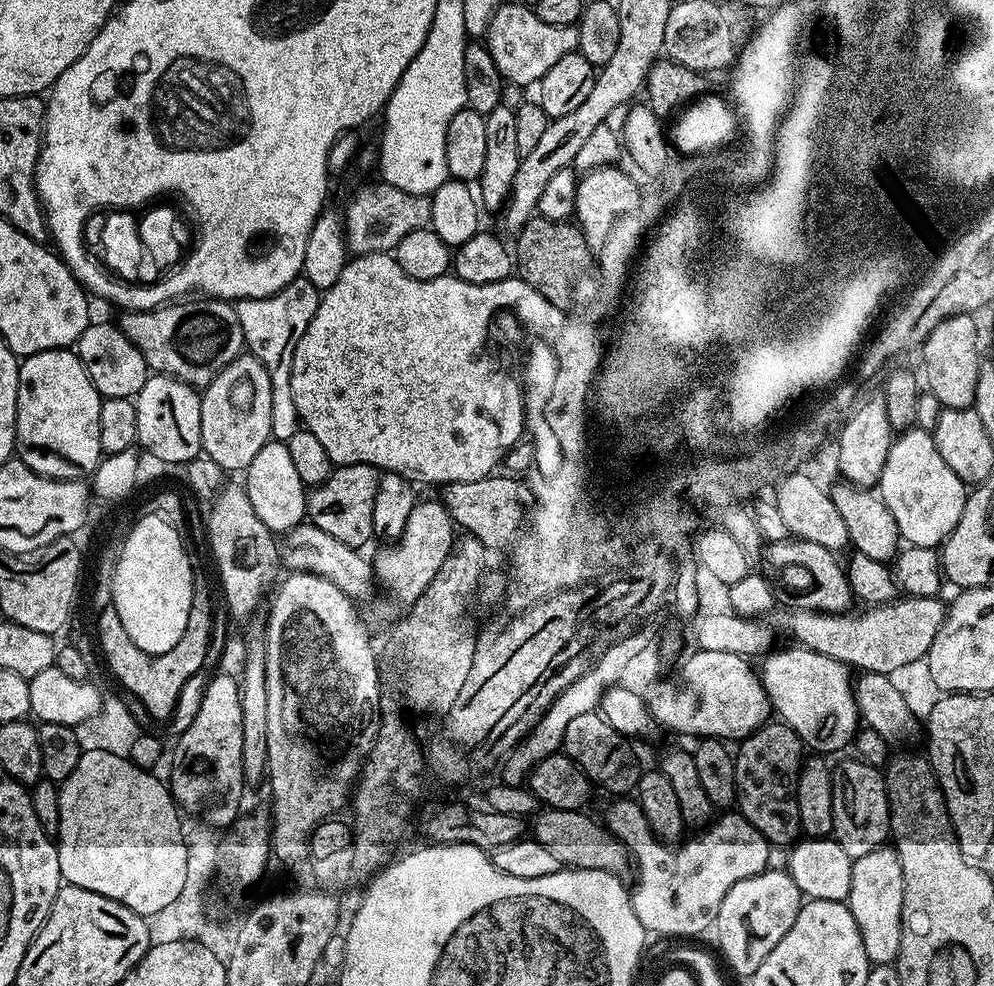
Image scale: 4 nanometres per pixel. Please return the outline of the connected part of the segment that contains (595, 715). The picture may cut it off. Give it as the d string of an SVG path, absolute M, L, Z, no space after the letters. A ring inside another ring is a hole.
M599 711L579 715L571 719L566 728L563 755L578 765L593 785L605 788L612 794L628 794L635 789L642 775L642 768L636 765L636 756L632 753L629 737L622 735L610 722L606 722Z

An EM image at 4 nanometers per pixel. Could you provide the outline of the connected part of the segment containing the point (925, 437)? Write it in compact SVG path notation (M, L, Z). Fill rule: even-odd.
M913 426L893 439L886 466L882 466L878 495L894 514L903 541L913 548L936 548L943 545L954 526L958 526L958 518L962 518L966 485L938 454L932 433Z

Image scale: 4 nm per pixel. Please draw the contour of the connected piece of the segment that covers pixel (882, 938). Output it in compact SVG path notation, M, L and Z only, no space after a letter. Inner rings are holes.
M881 846L870 850L870 854L862 854L852 861L850 874L850 894L846 901L850 914L854 914L854 922L862 934L862 946L866 950L869 965L892 964L898 954L898 946L902 942L902 894L904 879L902 878L902 862L898 862L895 847Z

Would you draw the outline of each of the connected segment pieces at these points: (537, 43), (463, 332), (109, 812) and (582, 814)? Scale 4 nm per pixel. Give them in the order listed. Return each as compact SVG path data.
M501 3L500 8L493 14L486 43L490 54L494 58L494 66L504 75L509 84L527 86L535 85L566 54L577 51L578 27L576 26L549 26L538 18L538 14L531 7L524 4Z
M379 252L378 254L366 254L365 256L353 255L345 264L342 274L338 274L338 282L330 286L321 295L320 305L302 338L298 342L298 350L294 350L294 366L290 374L290 390L294 390L294 406L298 406L301 425L318 442L326 454L330 454L333 465L346 464L371 464L377 470L393 472L400 468L398 474L402 474L408 480L424 484L457 484L458 482L474 482L491 475L497 468L496 463L515 446L520 440L520 435L525 435L524 409L520 406L520 396L516 395L516 386L511 384L504 376L486 374L481 363L476 363L475 355L481 341L484 338L484 325L488 322L488 316L498 307L512 305L528 324L536 324L536 328L545 328L550 324L559 324L565 313L559 311L534 286L530 286L519 278L499 280L493 284L471 284L460 280L454 274L439 276L433 280L415 280L410 278L398 266L395 255Z
M102 750L81 752L74 774L59 785L60 828L54 837L63 883L102 894L147 918L163 909L186 884L187 848L178 805L169 785L128 758Z
M548 808L544 810L544 813L542 812L535 817L536 825L533 828L531 825L531 835L542 846L546 846L546 850L550 850L554 858L558 858L560 865L569 868L606 870L618 877L623 877L627 868L629 871L630 857L624 849L624 843L612 835L601 821L599 824L598 821L591 820L586 814L587 811Z

